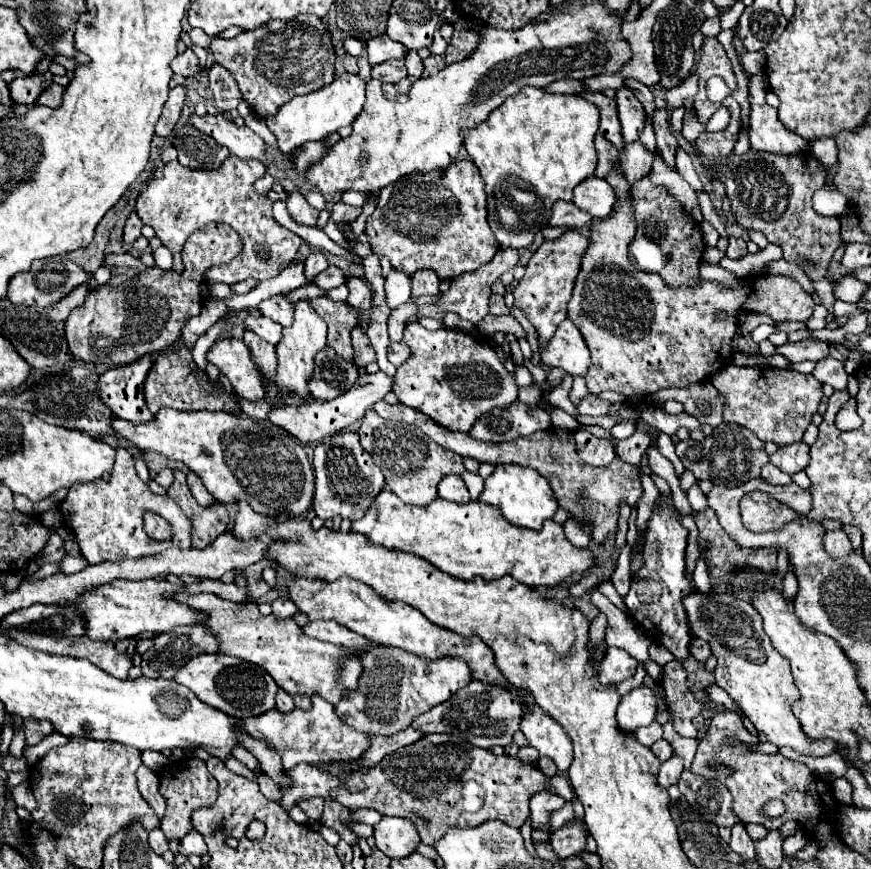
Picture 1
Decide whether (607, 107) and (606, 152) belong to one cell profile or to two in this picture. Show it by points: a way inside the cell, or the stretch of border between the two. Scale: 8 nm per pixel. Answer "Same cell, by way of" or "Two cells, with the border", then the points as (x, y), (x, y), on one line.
Two cells, with the border (598, 133), (601, 133), (605, 138), (607, 138), (607, 140), (609, 140), (609, 142), (611, 142), (611, 144), (614, 144), (620, 151)

